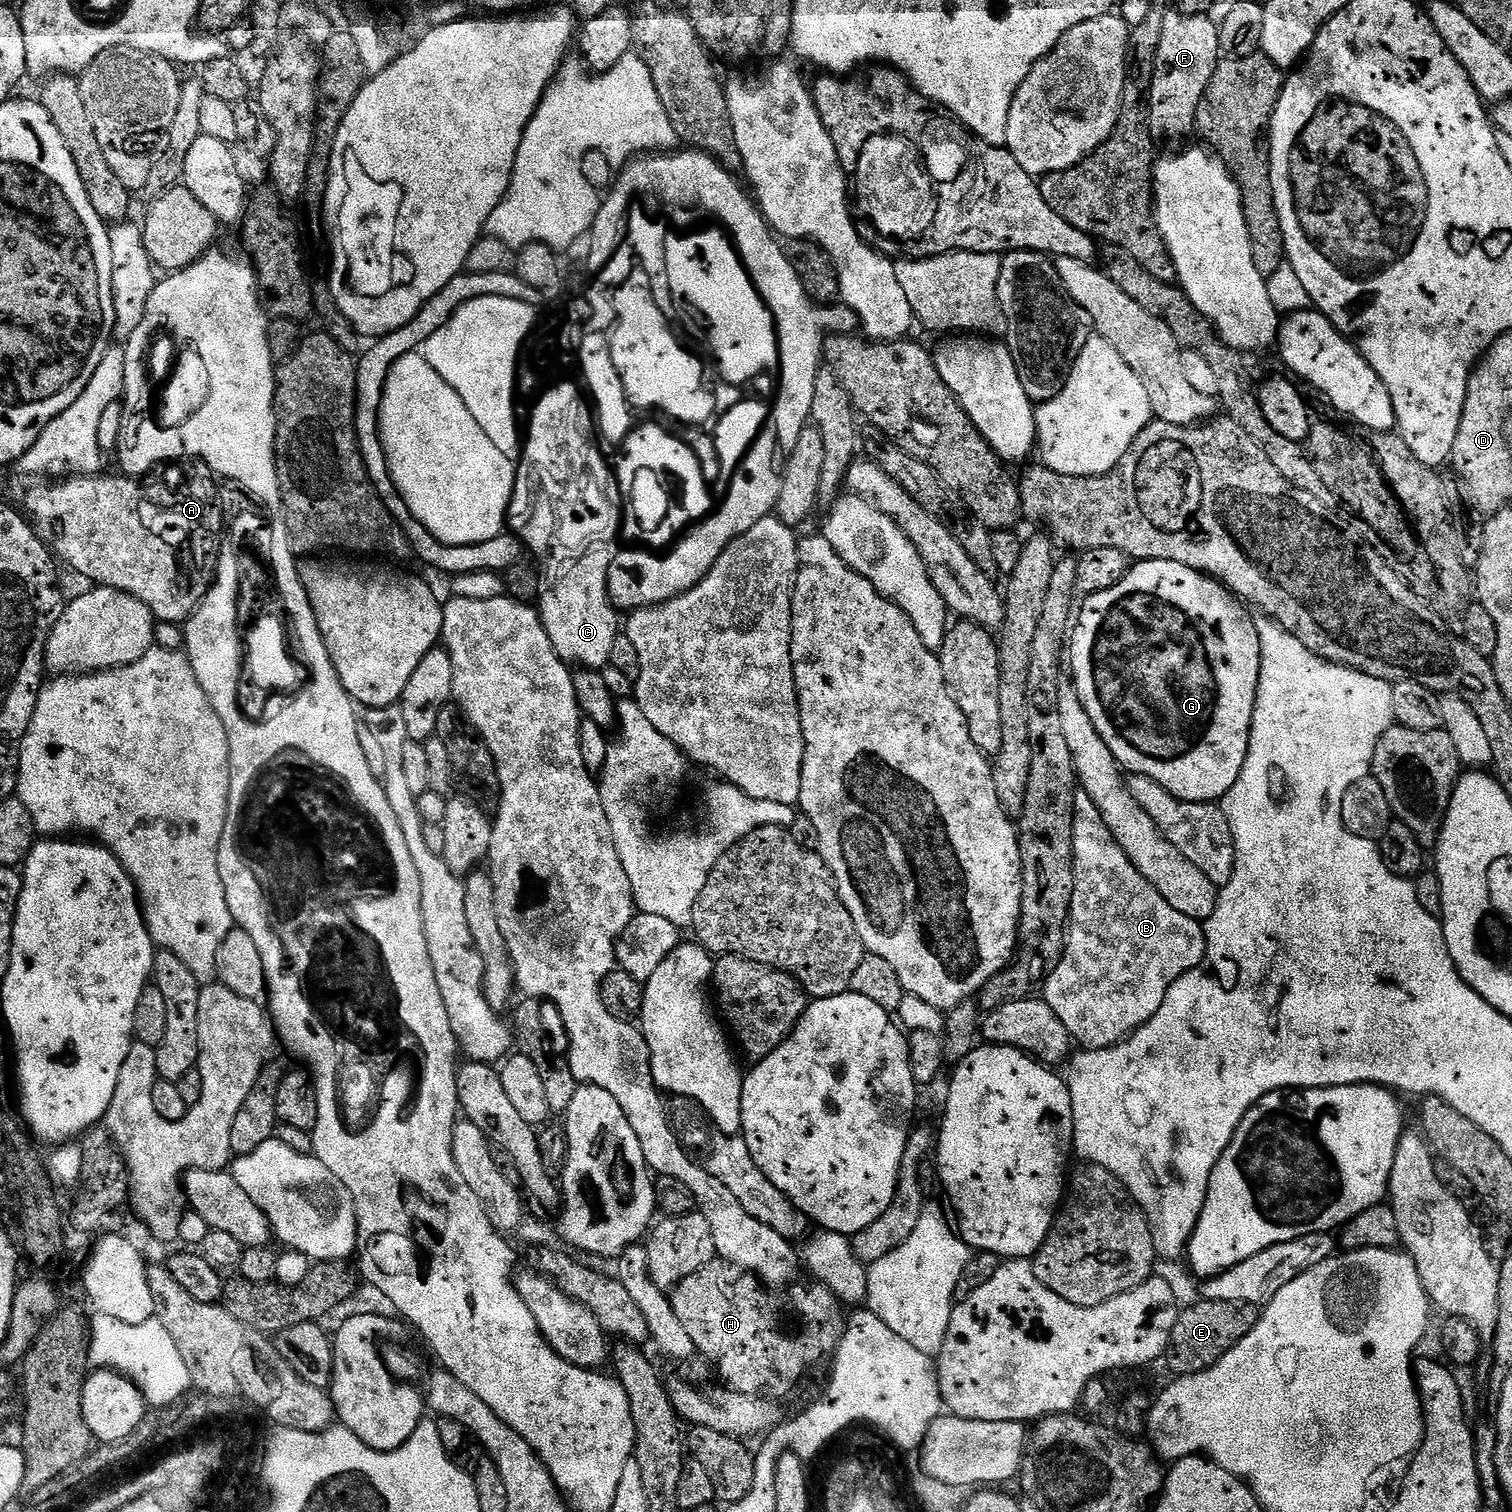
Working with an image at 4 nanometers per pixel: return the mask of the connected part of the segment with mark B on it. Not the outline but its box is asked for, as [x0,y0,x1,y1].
[1042,790,1208,1049]

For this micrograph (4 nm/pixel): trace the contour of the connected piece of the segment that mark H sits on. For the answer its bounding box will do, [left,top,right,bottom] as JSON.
[670,1258,846,1398]

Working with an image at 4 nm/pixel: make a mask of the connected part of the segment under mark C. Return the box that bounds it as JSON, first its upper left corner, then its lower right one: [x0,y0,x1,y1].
[539,546,622,670]

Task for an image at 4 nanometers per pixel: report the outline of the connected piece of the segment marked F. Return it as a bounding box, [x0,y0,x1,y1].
[1146,10,1222,137]

